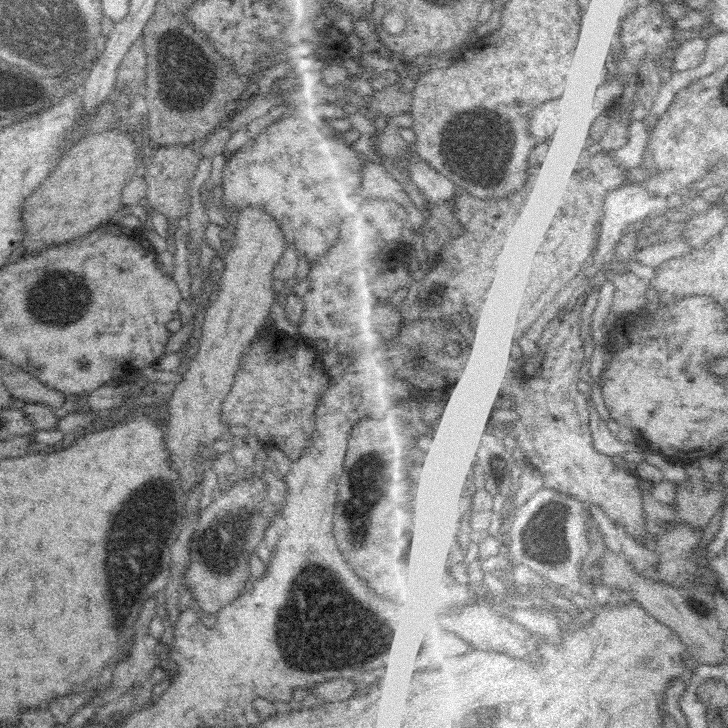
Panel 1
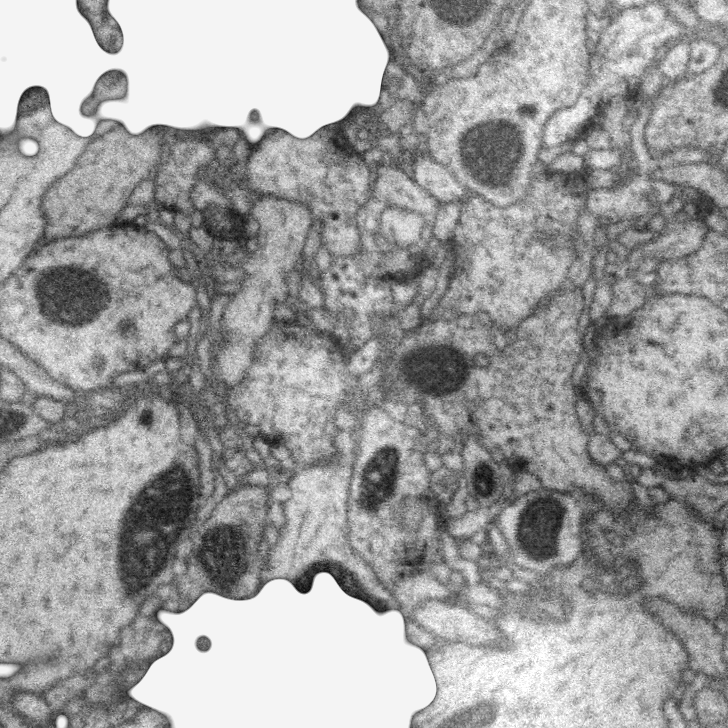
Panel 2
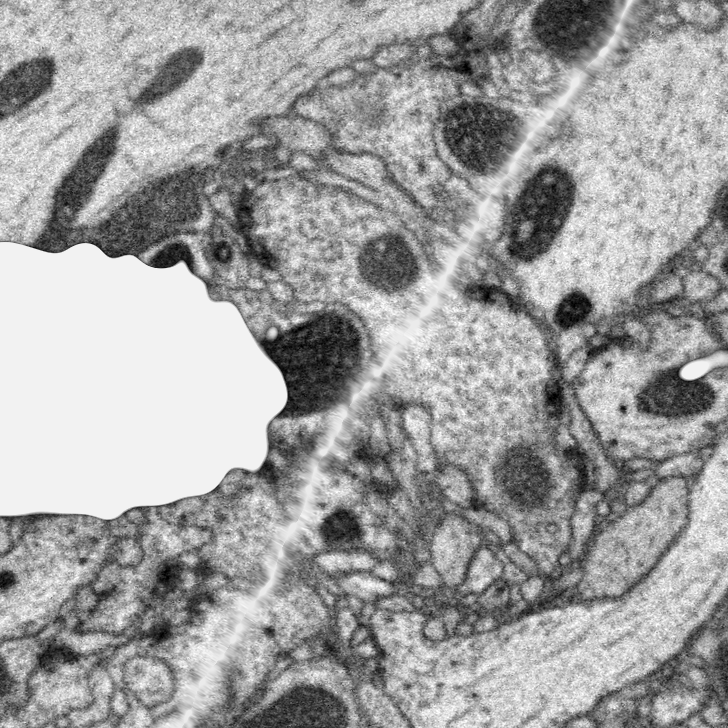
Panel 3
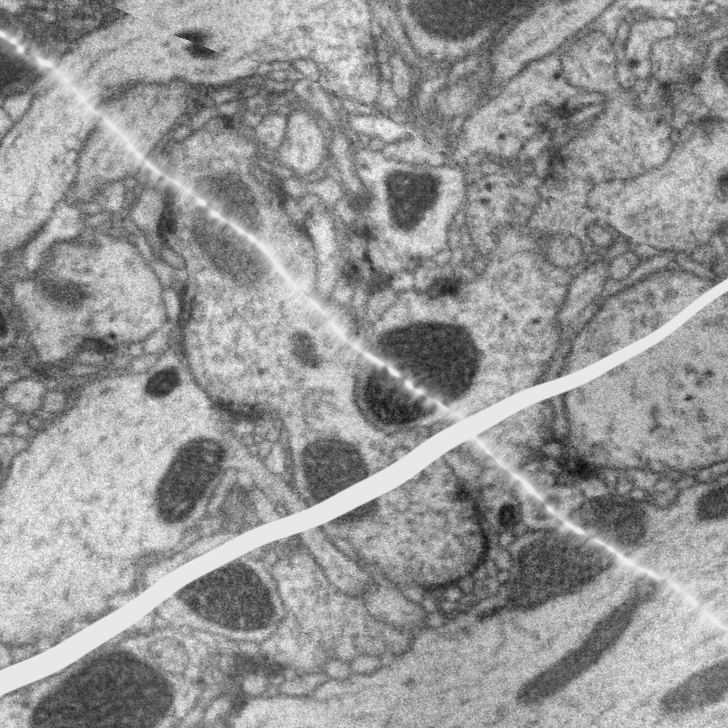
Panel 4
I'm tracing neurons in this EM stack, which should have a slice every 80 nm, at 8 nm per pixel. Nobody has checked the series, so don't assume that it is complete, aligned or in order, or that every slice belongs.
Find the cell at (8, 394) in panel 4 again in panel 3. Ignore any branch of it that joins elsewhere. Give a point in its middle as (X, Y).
(697, 286)

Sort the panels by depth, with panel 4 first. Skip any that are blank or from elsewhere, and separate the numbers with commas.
4, 3, 2, 1

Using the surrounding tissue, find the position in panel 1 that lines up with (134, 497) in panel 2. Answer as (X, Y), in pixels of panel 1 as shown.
(121, 499)

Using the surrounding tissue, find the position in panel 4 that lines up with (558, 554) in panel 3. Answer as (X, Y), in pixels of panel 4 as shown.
(198, 141)

